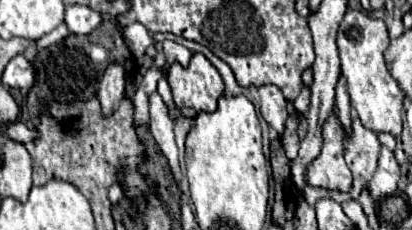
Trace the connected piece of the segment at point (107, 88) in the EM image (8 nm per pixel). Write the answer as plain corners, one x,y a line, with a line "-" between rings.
109,64
107,66
107,70
101,78
97,96
101,100
103,116
111,116
117,110
121,98
125,96
125,70
121,64

